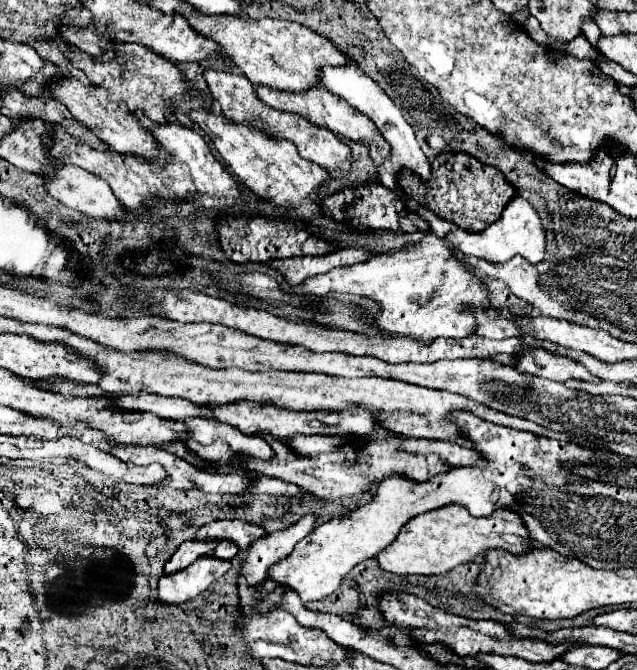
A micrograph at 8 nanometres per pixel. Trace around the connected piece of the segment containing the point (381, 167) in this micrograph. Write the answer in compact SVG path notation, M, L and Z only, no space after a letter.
M349 61L343 67L323 67L321 73L319 73L319 81L331 93L343 97L351 107L355 107L363 115L367 115L377 125L377 129L381 131L381 135L385 137L385 141L391 145L389 157L379 157L379 161L375 161L375 157L373 157L373 163L377 167L377 179L385 187L389 187L389 189L393 189L397 193L397 173L401 169L411 169L413 173L417 173L425 181L431 177L429 161L423 155L423 151L421 151L421 147L419 147L419 143L415 139L415 133L413 133L411 125L405 121L403 113L395 107L395 103L387 97L387 93L367 73L363 73L363 69L359 69L359 65L355 61Z

